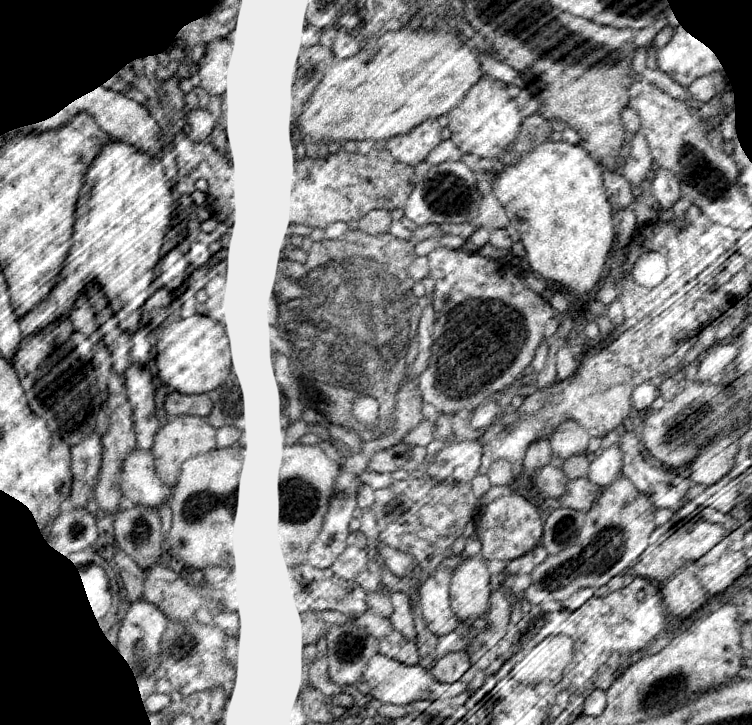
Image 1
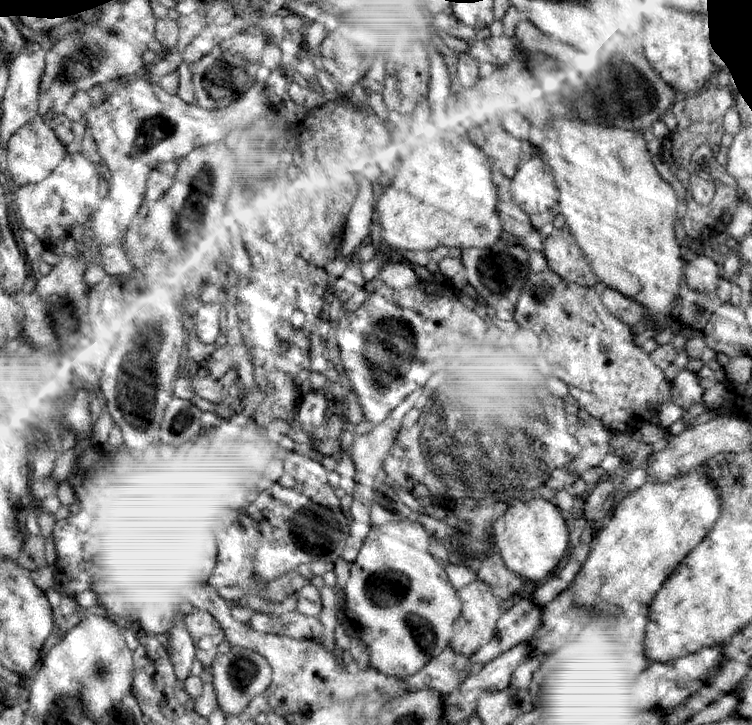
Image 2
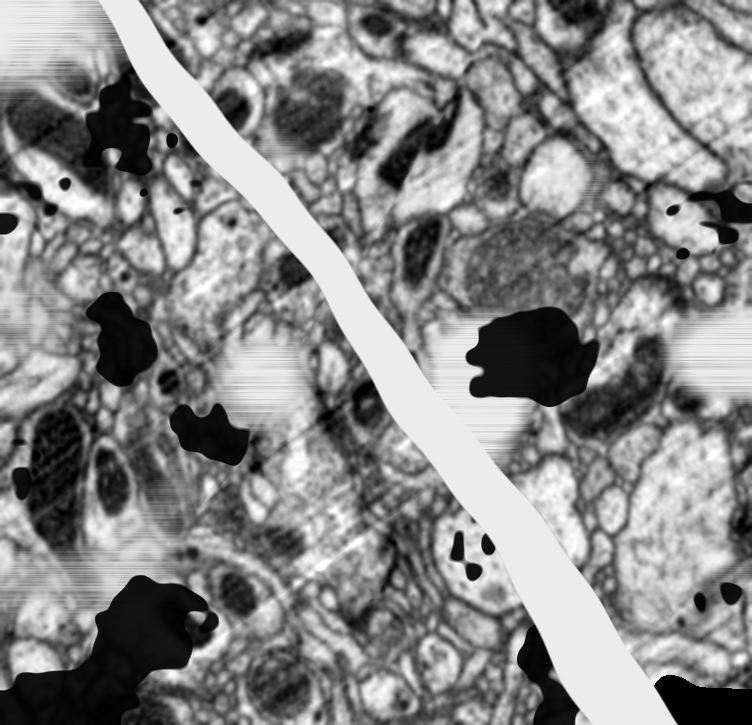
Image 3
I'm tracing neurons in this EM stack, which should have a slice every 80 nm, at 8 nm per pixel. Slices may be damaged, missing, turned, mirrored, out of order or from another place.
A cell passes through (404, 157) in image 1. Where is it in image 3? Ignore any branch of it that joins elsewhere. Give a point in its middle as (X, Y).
(626, 458)

